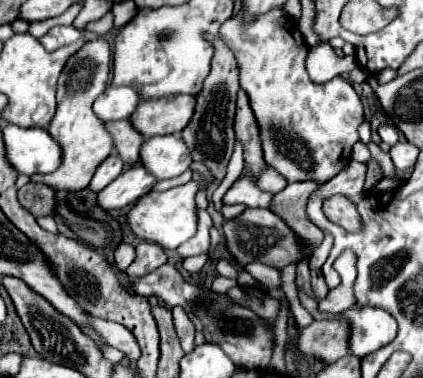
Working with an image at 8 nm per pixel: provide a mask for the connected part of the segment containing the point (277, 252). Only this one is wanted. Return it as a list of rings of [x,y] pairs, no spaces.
[[[246,209],[242,215],[224,221],[222,229],[224,229],[222,233],[224,233],[226,249],[240,267],[244,267],[252,261],[262,261],[264,265],[282,269],[288,263],[298,261],[302,257],[298,237],[278,215],[270,213],[270,209]]]

